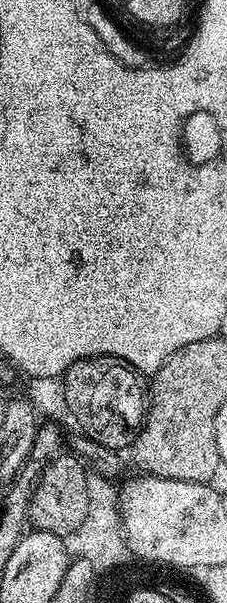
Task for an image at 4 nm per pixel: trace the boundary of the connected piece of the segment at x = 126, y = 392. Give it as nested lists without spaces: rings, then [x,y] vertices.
[[[90,356],[88,360],[77,360],[73,361],[69,367],[67,367],[67,371],[64,372],[61,376],[61,383],[63,386],[63,401],[62,403],[67,406],[68,410],[75,415],[75,420],[80,424],[79,428],[84,436],[89,437],[89,439],[93,439],[97,441],[97,443],[101,443],[102,446],[113,448],[116,450],[125,450],[130,449],[135,439],[137,439],[139,432],[143,428],[144,424],[144,416],[147,415],[148,410],[148,393],[145,391],[145,387],[141,384],[141,382],[136,382],[134,379],[136,375],[135,369],[132,367],[127,360],[119,360],[117,356]]]

